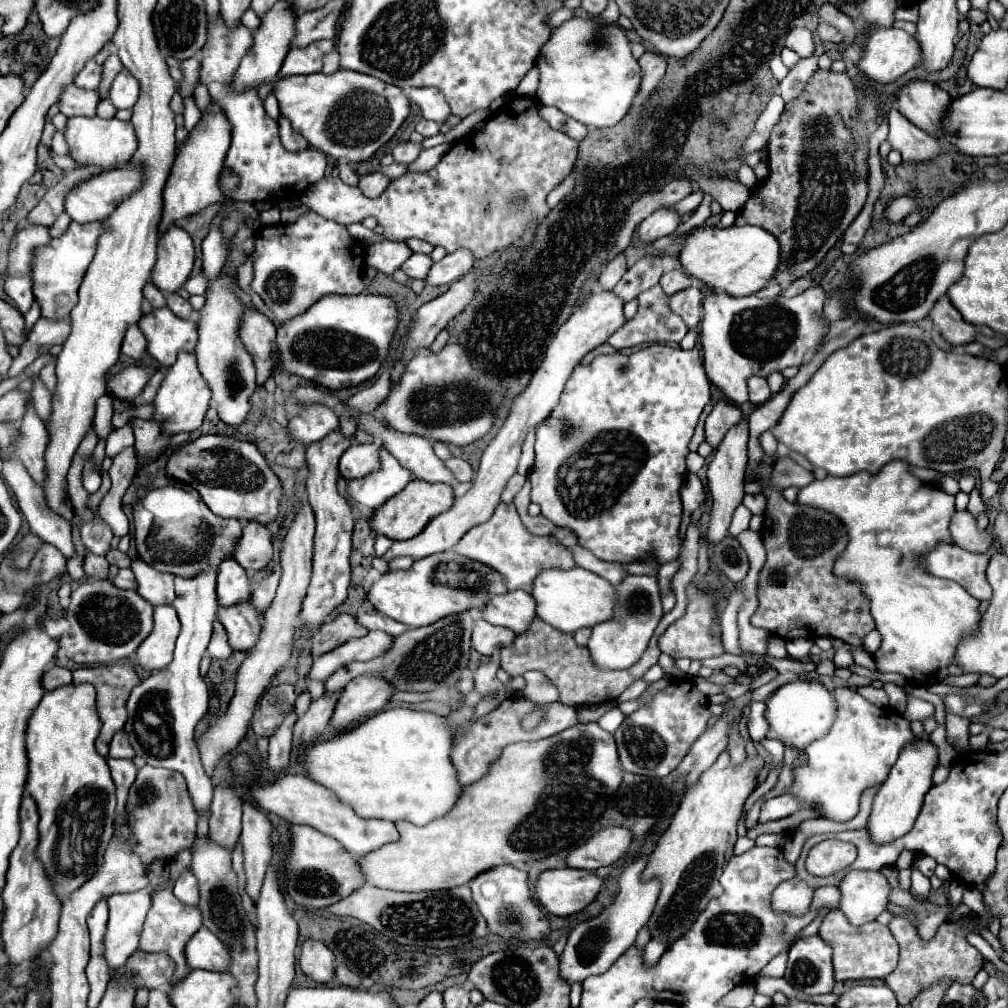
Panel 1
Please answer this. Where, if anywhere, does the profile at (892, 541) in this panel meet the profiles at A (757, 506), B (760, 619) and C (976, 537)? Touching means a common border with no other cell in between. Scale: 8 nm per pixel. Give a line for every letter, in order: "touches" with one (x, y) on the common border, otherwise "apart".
A: apart
B: touches (841, 553)
C: touches (949, 528)

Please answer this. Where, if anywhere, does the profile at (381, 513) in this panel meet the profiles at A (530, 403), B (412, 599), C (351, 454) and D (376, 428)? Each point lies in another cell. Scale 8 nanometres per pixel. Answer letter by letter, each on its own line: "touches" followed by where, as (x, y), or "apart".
A: touches (426, 524)
B: apart
C: apart
D: touches (433, 482)

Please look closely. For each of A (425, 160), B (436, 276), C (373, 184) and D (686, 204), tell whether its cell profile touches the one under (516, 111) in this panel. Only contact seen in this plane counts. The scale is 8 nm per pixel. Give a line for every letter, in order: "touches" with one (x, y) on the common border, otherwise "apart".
A: touches (431, 167)
B: touches (466, 249)
C: touches (373, 197)
D: apart

